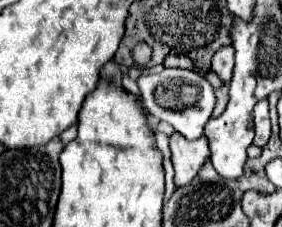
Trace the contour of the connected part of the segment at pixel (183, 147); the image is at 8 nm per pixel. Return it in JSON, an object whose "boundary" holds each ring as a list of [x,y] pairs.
{"boundary":[[[173,132],[169,148],[171,148],[171,162],[175,168],[175,186],[185,186],[197,176],[199,168],[209,158],[207,138],[201,136],[199,140],[191,142],[179,136],[179,132]]]}

